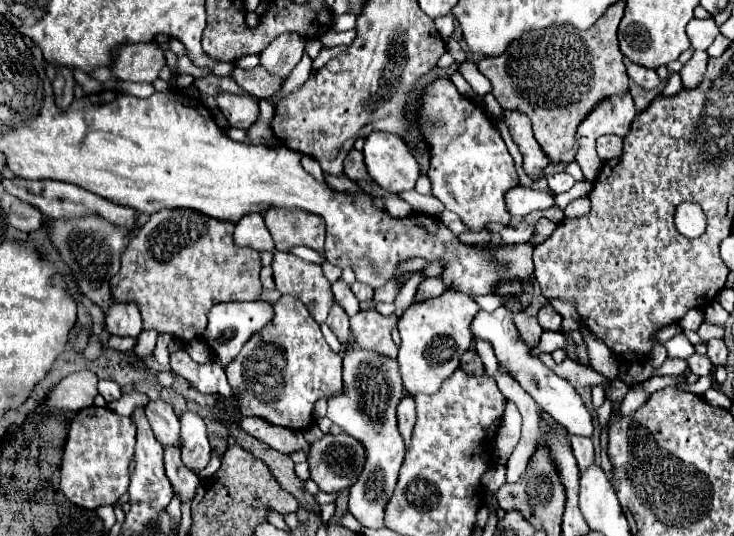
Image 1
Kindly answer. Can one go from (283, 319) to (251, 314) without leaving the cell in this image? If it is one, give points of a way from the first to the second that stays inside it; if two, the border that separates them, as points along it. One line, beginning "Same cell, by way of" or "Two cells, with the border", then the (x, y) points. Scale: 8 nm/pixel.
Two cells, with the border (253, 340), (253, 337), (258, 332), (260, 332), (260, 330), (262, 330), (264, 326), (267, 326), (274, 319), (275, 310), (273, 307), (273, 303)

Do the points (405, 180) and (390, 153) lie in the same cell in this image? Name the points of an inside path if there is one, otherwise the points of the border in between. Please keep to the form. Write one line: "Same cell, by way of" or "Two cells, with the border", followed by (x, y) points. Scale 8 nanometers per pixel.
Same cell, by way of (390, 167)

